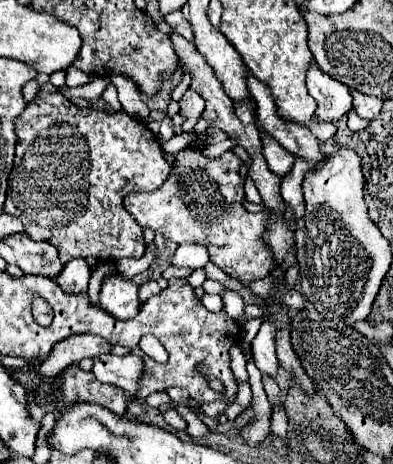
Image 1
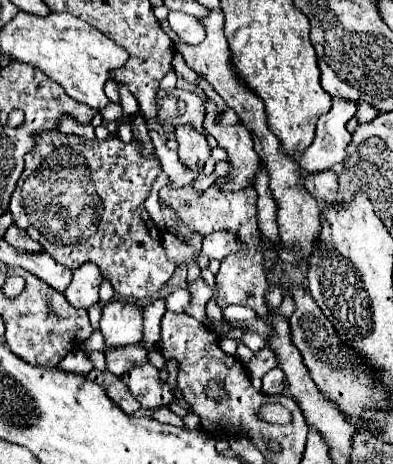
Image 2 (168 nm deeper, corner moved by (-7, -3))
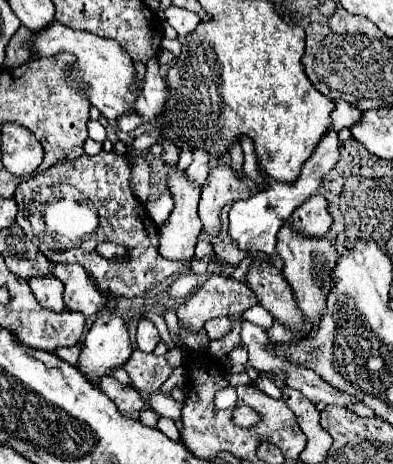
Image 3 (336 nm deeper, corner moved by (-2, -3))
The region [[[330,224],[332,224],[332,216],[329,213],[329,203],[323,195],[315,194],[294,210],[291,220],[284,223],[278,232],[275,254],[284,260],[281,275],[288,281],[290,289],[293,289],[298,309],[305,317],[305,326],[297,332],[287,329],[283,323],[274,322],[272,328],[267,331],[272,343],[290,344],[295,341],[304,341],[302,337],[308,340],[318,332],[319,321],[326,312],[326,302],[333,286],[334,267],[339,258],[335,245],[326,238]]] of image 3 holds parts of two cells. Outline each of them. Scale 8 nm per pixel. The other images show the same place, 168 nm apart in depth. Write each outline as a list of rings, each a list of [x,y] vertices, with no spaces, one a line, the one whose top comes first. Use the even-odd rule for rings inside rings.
[[[323,195],[310,196],[291,215],[291,228],[294,232],[310,238],[326,238],[332,224],[329,203]]]
[[[289,220],[278,232],[275,254],[284,260],[281,275],[288,281],[290,289],[293,289],[298,309],[305,317],[305,326],[300,332],[297,332],[287,329],[283,323],[274,322],[272,328],[267,331],[269,340],[272,343],[290,344],[295,341],[304,341],[302,337],[306,337],[305,340],[311,339],[318,332],[319,321],[326,312],[326,302],[333,286],[332,275],[339,258],[339,252],[327,238],[310,238],[294,232],[291,228],[291,220]]]

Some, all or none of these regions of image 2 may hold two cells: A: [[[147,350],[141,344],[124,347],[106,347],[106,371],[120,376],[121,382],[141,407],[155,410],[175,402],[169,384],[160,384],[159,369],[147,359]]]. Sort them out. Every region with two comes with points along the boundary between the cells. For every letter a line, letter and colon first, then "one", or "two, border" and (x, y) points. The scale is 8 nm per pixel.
A: two, border (147, 362), (134, 365), (119, 375)

